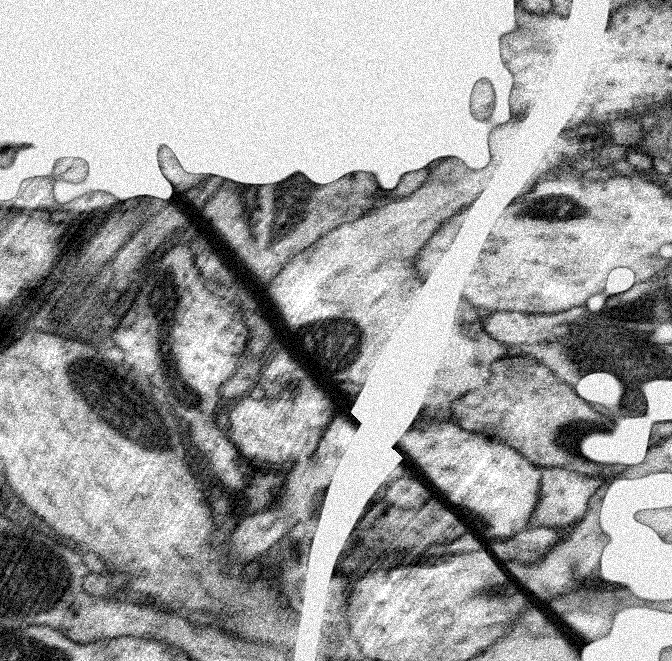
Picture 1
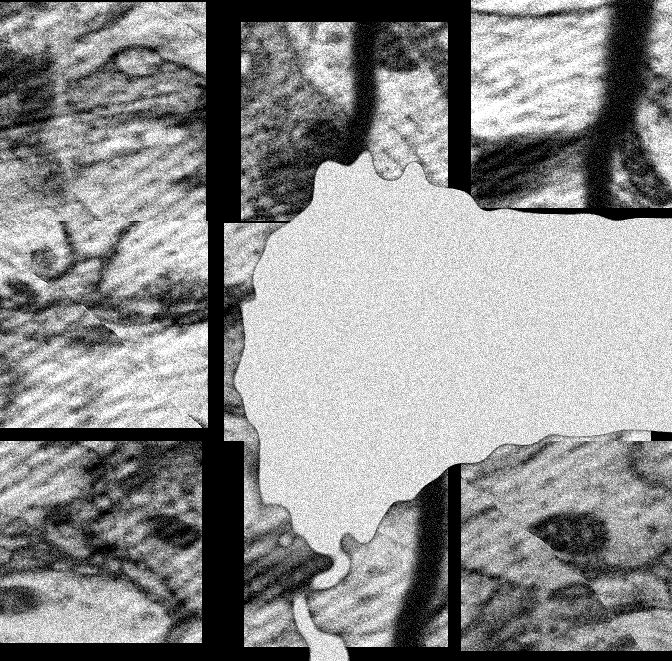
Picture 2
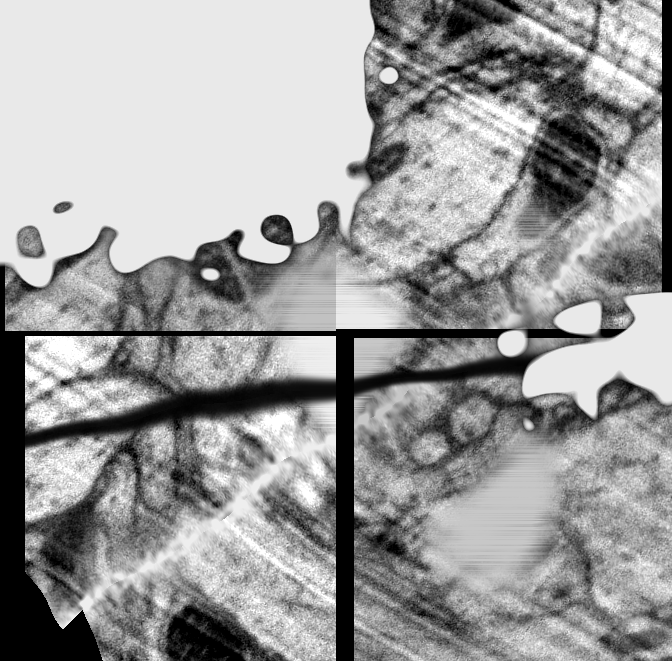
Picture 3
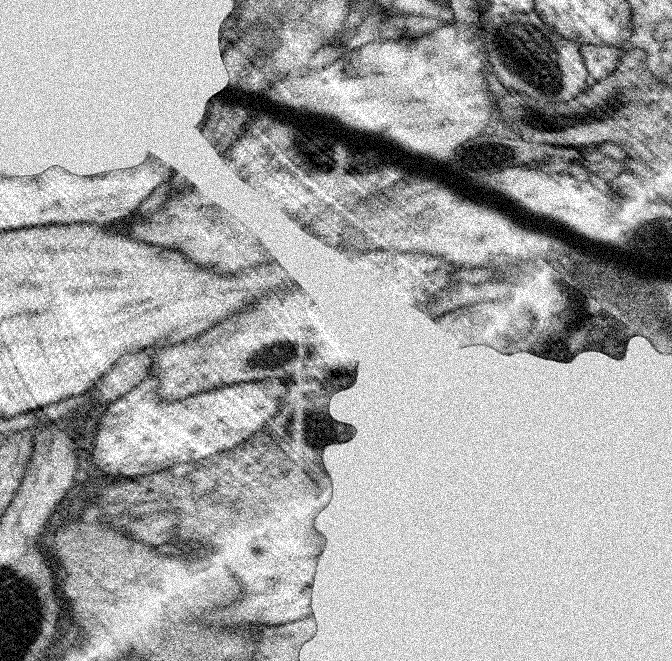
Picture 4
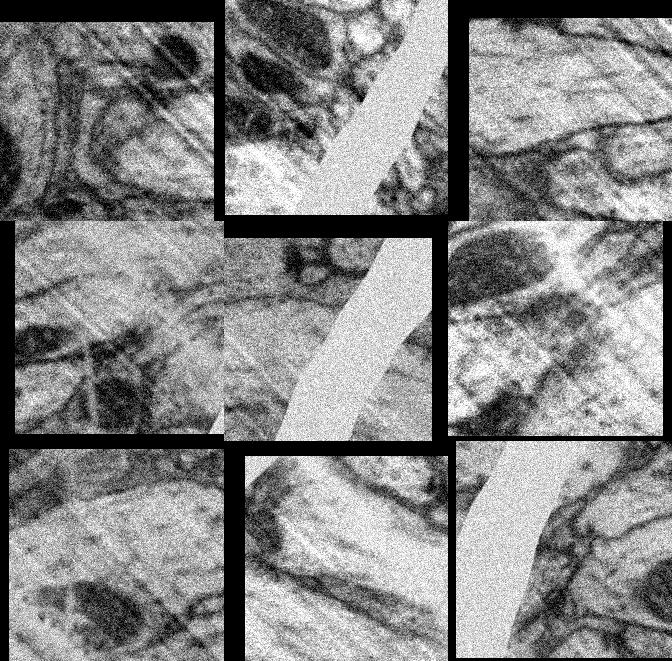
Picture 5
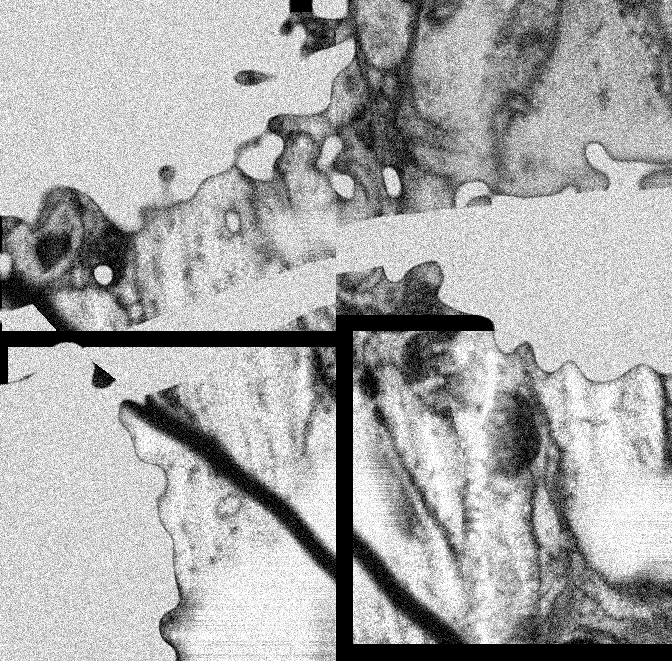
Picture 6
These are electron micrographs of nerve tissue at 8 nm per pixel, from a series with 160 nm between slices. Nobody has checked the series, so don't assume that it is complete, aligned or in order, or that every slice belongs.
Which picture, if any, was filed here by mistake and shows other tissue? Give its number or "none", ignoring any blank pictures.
none

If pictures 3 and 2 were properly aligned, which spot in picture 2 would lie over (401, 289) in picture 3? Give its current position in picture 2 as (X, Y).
(662, 512)

